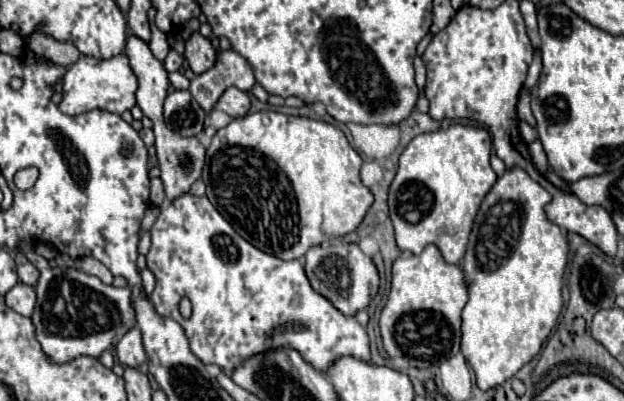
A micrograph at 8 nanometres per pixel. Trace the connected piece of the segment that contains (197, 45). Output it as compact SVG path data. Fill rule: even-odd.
M194 33L194 35L186 41L184 57L186 57L190 69L192 69L196 75L208 71L208 69L214 67L214 63L216 63L216 51L214 51L212 43L210 43L206 37L202 37L200 33Z

